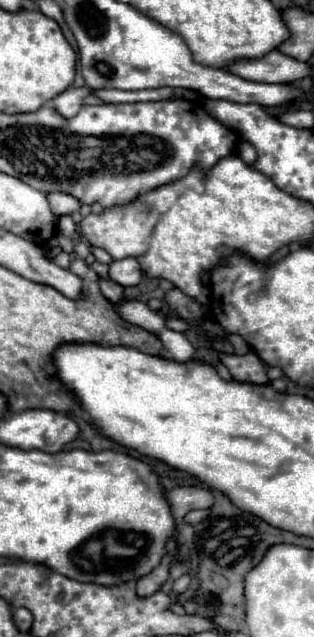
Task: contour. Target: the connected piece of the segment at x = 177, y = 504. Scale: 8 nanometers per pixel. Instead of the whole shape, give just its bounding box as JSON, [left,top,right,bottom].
[165,487,215,525]

